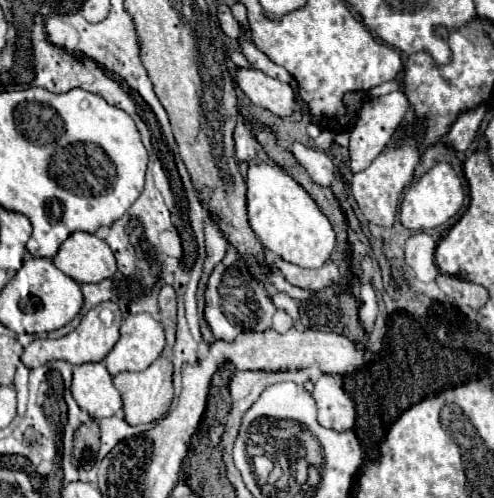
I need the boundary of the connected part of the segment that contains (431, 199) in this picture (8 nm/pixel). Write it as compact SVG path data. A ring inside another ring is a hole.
M438 163L421 179L417 179L413 189L405 191L405 197L403 197L401 209L399 209L399 221L403 223L403 227L407 227L411 231L435 229L435 227L447 223L453 215L457 215L457 211L463 205L463 199L465 199L465 193L463 193L457 173L448 163Z

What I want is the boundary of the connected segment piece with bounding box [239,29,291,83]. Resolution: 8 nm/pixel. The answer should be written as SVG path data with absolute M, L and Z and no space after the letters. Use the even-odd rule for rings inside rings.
M245 29L241 31L239 45L241 45L241 51L243 51L243 55L247 57L247 61L249 61L249 65L251 65L253 69L259 69L259 71L263 71L265 75L269 75L269 77L273 77L273 79L279 79L279 81L283 81L283 83L289 83L289 81L291 81L291 75L289 75L283 67L275 65L253 41L249 41L249 39L245 37Z

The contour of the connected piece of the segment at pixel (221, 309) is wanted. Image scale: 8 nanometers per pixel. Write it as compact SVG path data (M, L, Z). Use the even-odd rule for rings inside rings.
M227 253L225 259L209 275L205 291L205 321L209 323L213 337L223 341L233 341L239 333L245 331L267 331L271 327L271 317L275 305L267 297L263 285L249 273L237 267L235 255Z

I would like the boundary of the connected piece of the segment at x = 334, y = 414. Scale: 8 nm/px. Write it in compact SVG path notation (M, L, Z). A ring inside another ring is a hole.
M321 375L313 389L317 403L317 421L333 431L349 431L355 423L355 405L345 393L341 379L333 375Z

